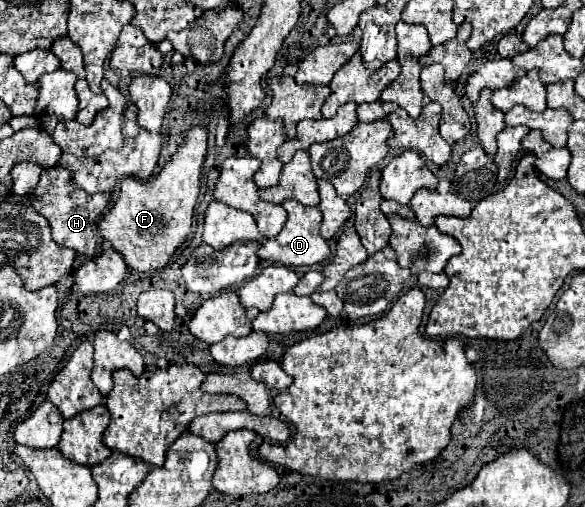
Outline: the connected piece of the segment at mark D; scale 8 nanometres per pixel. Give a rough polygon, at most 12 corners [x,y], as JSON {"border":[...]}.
{"border":[[285,200],[281,234],[259,258],[283,266],[313,266],[331,256],[319,234],[319,208]]}

